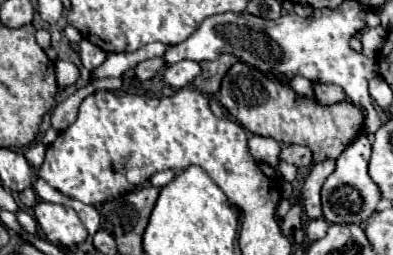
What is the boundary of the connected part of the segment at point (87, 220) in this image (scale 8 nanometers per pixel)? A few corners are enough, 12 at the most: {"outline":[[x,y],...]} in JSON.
{"outline":[[63,195],[55,199],[73,207],[89,235],[99,231],[99,213],[95,207]]}

